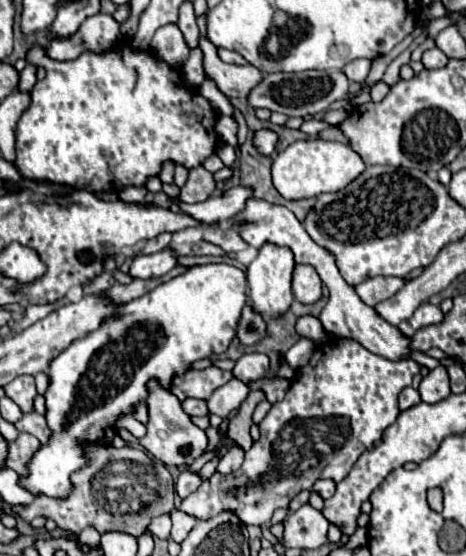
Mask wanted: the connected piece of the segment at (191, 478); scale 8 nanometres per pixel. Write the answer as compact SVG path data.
M183 471L183 473L179 475L179 481L177 481L177 495L179 495L181 499L185 499L185 497L191 495L199 485L201 485L199 475L189 473L189 471Z

